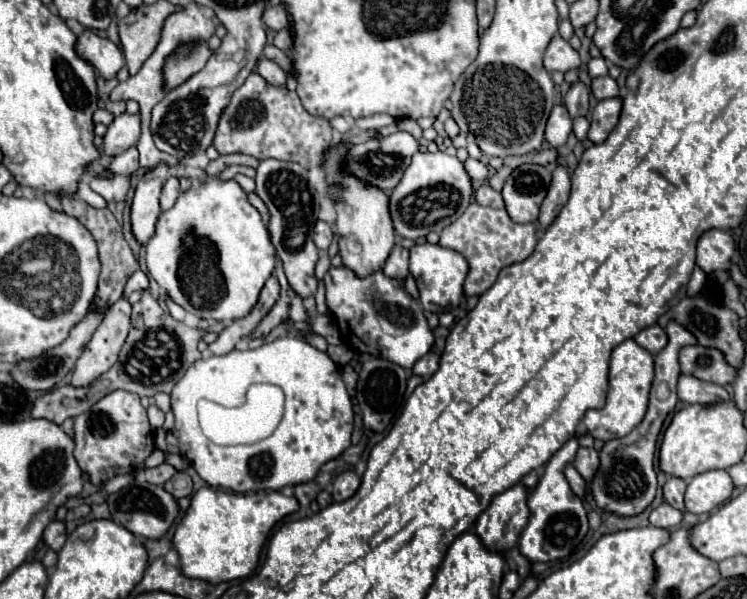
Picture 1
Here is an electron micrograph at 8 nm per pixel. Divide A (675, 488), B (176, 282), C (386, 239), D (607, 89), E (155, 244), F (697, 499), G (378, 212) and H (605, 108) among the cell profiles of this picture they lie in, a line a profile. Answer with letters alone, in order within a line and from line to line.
A
B E
C G
D
F
H

